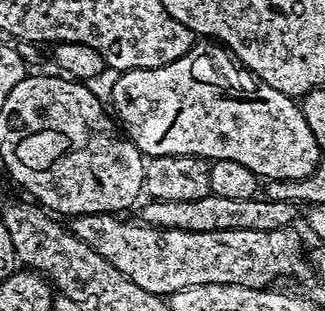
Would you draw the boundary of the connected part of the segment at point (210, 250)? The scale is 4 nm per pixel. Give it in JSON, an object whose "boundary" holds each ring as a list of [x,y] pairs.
{"boundary":[[[113,213],[81,214],[69,221],[77,239],[103,255],[145,291],[170,295],[181,287],[240,285],[266,289],[282,277],[309,273],[309,257],[295,227],[277,230],[187,231],[158,229],[144,223],[122,221]]]}

